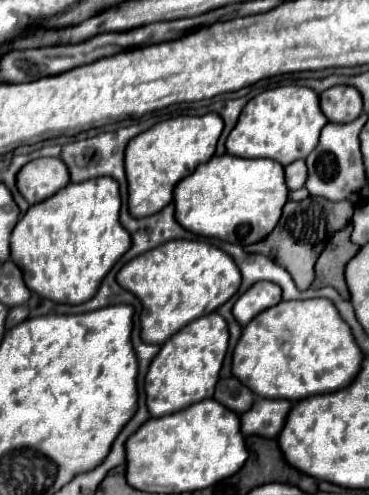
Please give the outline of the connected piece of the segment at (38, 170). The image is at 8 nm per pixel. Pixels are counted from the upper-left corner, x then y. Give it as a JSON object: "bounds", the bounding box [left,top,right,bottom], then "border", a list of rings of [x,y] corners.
{"bounds":[16,159,68,205],"border":[[[34,159],[16,175],[16,187],[30,205],[48,199],[68,183],[68,169],[60,159]]]}

